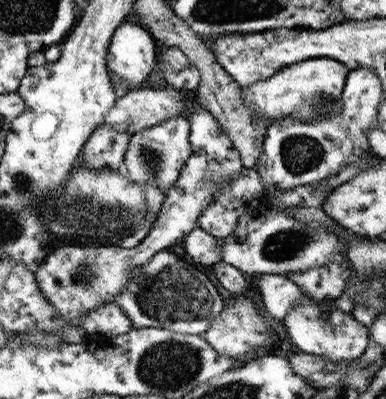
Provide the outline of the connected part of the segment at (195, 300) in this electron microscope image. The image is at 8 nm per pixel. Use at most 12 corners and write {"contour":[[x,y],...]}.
{"contour":[[160,251],[114,303],[135,328],[203,335],[217,287]]}

